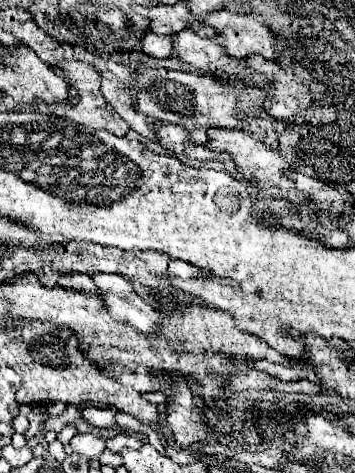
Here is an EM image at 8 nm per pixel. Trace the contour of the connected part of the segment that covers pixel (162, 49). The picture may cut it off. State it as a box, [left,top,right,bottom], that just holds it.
[142,33,174,59]

